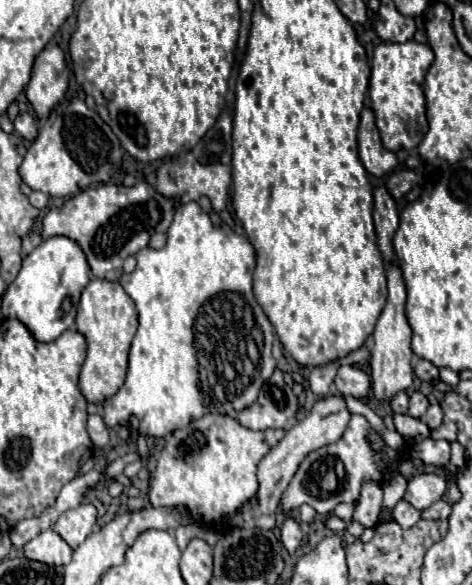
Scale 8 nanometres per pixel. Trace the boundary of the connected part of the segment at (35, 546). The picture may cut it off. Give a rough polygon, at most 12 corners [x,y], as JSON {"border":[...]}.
{"border":[[45,530],[23,546],[29,560],[69,564],[71,546]]}

